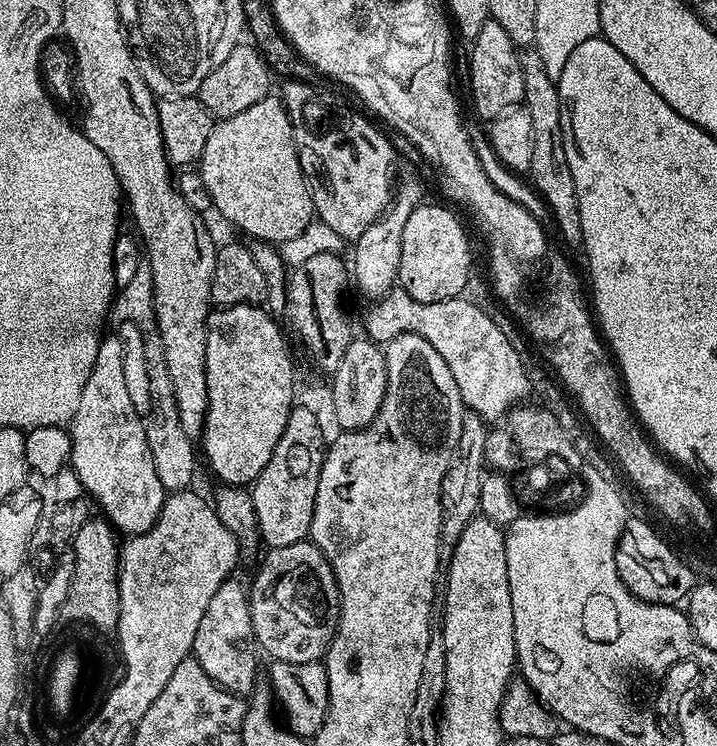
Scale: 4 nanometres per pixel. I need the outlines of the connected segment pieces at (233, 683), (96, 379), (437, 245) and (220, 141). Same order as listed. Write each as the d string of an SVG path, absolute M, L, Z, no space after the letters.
M229 578L218 586L214 598L210 598L210 606L206 606L206 614L202 614L202 622L198 622L198 634L194 634L191 655L195 656L197 662L210 674L210 678L220 688L241 698L247 697L257 687L256 681L256 652L258 656L258 645L256 635L252 633L252 619L250 618L250 606L248 605L249 589L244 588L236 581Z
M105 335L100 341L98 358L94 358L90 378L86 378L70 435L70 468L76 471L81 486L105 508L108 523L128 536L150 530L162 510L166 493L162 482L158 482L154 458L150 458L144 421L141 413L136 413L136 404L128 389L124 344L116 336Z
M421 203L406 218L406 227L402 229L402 262L398 262L396 275L399 287L423 304L457 299L472 272L472 248L459 218L440 204L428 203Z
M270 94L266 98L262 98L262 102L254 102L254 106L250 106L247 110L242 110L242 114L234 114L233 116L225 116L217 119L212 125L212 133L210 138L206 138L206 150L202 150L198 161L198 171L202 174L202 180L206 182L206 188L210 190L210 198L212 199L213 209L224 220L229 220L236 228L241 228L250 237L255 240L263 240L265 244L279 246L284 244L290 238L298 238L298 234L302 234L302 230L306 230L306 226L310 226L316 216L316 207L312 205L312 189L310 181L304 171L304 167L300 165L300 149L298 147L297 133L292 133L292 120L287 108L284 107L283 99L279 95Z

